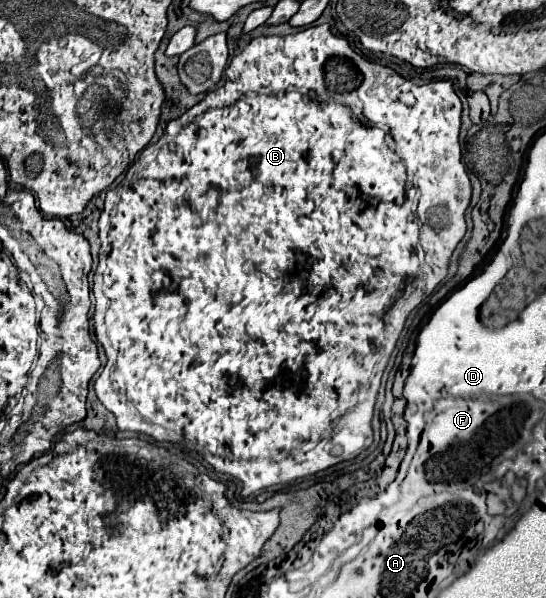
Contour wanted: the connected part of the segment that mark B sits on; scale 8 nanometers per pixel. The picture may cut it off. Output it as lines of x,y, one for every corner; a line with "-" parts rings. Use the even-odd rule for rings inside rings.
329,25
307,27
285,37
261,35
235,55
225,69
225,83
209,91
203,101
187,109
181,117
169,121
163,137
155,145
149,145
127,169
123,181
105,194
103,213
99,217
99,267
93,277
93,295
97,299
93,323
103,349
115,349
105,351
108,360
95,381
97,397
109,409
111,415
107,416
114,419
112,433
145,434
155,441
179,443
189,451
193,451
195,445
195,453
201,453
215,471
227,473
243,483
242,497
250,496
257,489
313,475
367,449
373,442
371,423
381,378
405,325
403,321
423,297
431,295
447,277
449,257
465,235
465,209
471,201
471,183
459,143
461,109
461,99
449,79
437,79
435,85
415,85
391,67
371,63
357,55
347,37
335,37
-
345,61
349,61
355,71
345,71
345,67
351,67
-
335,69
341,69
341,77
331,77

